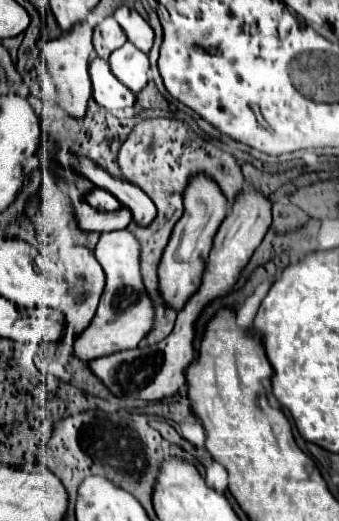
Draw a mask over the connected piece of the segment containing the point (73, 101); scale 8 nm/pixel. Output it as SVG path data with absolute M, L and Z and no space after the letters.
M83 20L81 24L75 24L67 34L63 34L57 40L49 40L41 46L41 54L47 60L49 74L55 82L55 94L59 102L63 104L65 112L83 118L87 110L87 100L91 96L91 80L89 80L89 64L95 58L95 48L91 42L93 36L93 24L89 20Z

